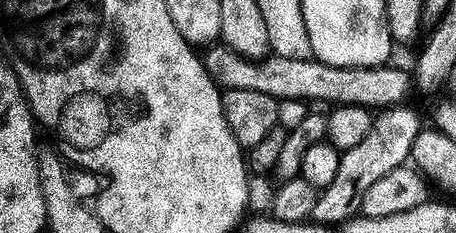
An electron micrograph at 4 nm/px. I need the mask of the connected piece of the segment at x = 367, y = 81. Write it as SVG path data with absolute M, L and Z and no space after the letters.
M216 44L203 55L208 75L215 80L221 91L245 90L266 92L280 102L300 101L307 104L329 102L332 108L360 106L363 110L383 112L394 106L405 105L408 93L414 90L414 78L404 70L395 70L395 65L366 68L338 68L319 60L286 60L275 56L263 60L243 58L229 46Z

